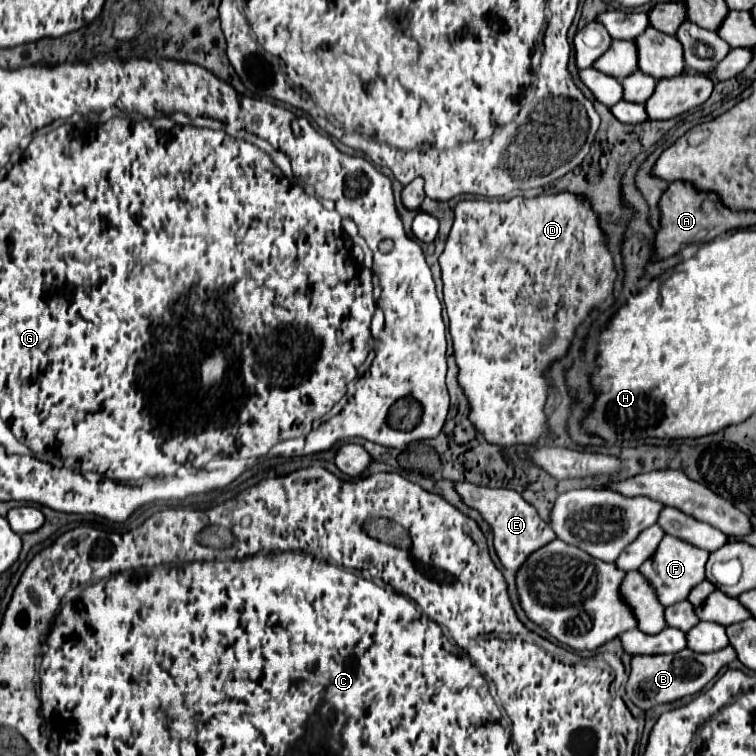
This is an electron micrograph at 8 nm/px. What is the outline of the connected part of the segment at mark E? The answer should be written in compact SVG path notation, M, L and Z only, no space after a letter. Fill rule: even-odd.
M455 482L455 490L461 496L463 504L477 510L483 516L483 520L491 526L495 552L507 570L517 572L517 566L521 566L521 562L525 562L527 554L545 546L545 542L555 540L551 526L545 520L541 520L539 514L533 510L533 506L529 502L525 502L521 498L521 494L517 494L515 490L483 488L483 486L475 486L469 482Z

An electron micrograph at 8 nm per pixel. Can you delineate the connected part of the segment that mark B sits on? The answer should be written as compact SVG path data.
M731 646L711 652L711 654L697 654L697 652L685 648L677 654L633 656L631 658L631 674L627 680L627 696L641 710L649 710L659 704L671 704L683 696L691 696L691 694L701 692L715 678L715 674L723 666L733 662L735 658L737 656Z

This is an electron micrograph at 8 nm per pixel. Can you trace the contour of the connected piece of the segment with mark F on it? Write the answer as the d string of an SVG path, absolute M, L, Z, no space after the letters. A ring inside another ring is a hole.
M663 536L663 540L657 546L655 554L639 566L639 572L653 586L657 600L667 608L673 602L685 600L689 596L691 588L705 580L705 562L707 562L707 558L709 558L707 550L697 550L695 546L689 546L687 542L681 542L679 538Z

